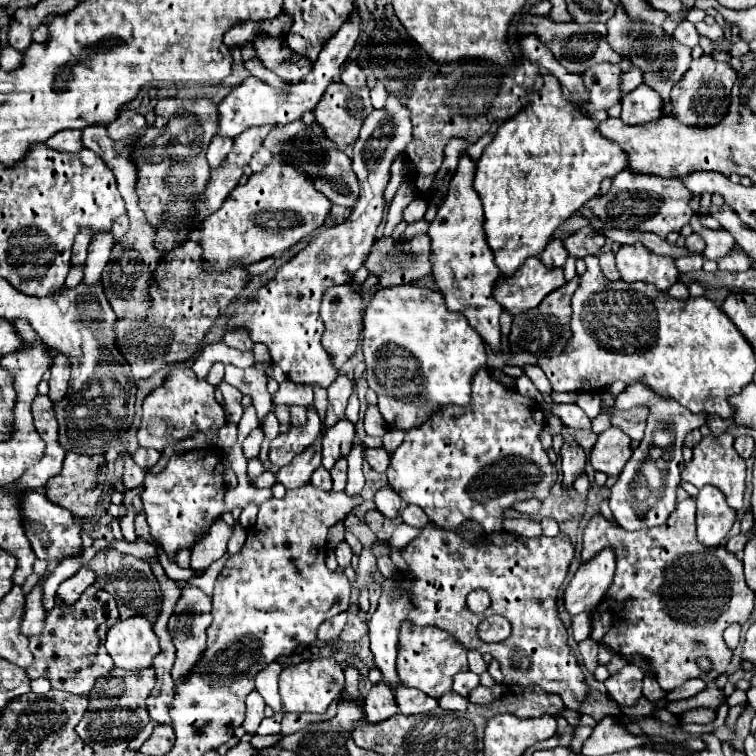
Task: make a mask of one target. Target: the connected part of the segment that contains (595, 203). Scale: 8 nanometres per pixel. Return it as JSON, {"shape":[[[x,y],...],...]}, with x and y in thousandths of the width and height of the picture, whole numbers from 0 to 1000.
{"shape":[[[828,224],[810,237],[804,258],[788,258],[788,263],[778,266],[778,274],[786,279],[786,284],[807,292],[812,300],[839,300],[844,306],[860,306],[881,316],[884,308],[899,306],[918,287],[918,279],[913,274],[915,263],[918,255],[899,237],[873,237],[870,231],[836,231],[836,226]]]}

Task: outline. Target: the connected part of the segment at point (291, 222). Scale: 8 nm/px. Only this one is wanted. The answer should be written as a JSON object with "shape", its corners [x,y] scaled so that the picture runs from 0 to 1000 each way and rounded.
{"shape":[[[365,202],[360,216],[349,226],[328,234],[323,245],[315,245],[291,279],[280,282],[267,295],[262,321],[267,324],[267,340],[275,348],[272,358],[299,358],[312,348],[339,348],[352,340],[368,340],[399,313],[421,303],[434,287],[439,266],[415,247],[413,234],[397,221],[381,216],[376,205]]]}

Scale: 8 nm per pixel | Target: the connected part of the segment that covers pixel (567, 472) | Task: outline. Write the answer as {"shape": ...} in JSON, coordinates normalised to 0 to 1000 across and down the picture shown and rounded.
{"shape":[[[746,586],[741,597],[741,620],[743,620],[743,644],[746,649],[765,634],[765,628],[775,620],[775,602],[772,594],[762,586]]]}

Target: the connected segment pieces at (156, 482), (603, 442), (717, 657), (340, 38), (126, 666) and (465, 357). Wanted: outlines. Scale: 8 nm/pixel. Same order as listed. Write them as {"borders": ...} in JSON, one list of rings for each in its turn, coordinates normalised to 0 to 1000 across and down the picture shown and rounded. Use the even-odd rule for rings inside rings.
{"borders":[[[[259,594],[243,602],[230,602],[220,620],[209,628],[193,626],[188,668],[198,694],[198,708],[209,716],[225,742],[238,726],[254,726],[272,708],[283,687],[296,676],[299,642],[294,634],[294,607],[283,594]]],[[[807,565],[804,570],[794,573],[780,599],[783,618],[802,628],[820,628],[820,623],[836,604],[833,586],[836,581],[817,565]]],[[[915,657],[897,665],[884,689],[873,697],[831,705],[823,697],[812,697],[794,679],[788,679],[772,702],[770,742],[778,742],[796,724],[810,721],[815,726],[815,763],[804,779],[802,795],[783,811],[783,845],[804,853],[812,864],[820,864],[836,874],[836,864],[847,864],[868,893],[878,914],[899,909],[907,898],[926,896],[931,901],[958,890],[960,869],[955,869],[955,835],[966,824],[984,824],[995,811],[995,779],[984,769],[984,747],[958,724],[931,724],[921,713],[921,665]],[[934,866],[942,874],[939,888],[923,882],[923,869]]],[[[468,4],[466,17],[460,20],[460,25],[452,30],[452,36],[429,57],[413,97],[407,97],[402,102],[402,107],[394,112],[384,112],[378,120],[368,120],[352,110],[347,110],[339,102],[325,102],[317,112],[312,112],[291,136],[288,136],[288,179],[291,181],[310,181],[317,179],[323,171],[336,168],[336,165],[349,165],[349,163],[386,163],[397,155],[402,155],[402,149],[413,149],[418,136],[423,136],[429,120],[434,118],[434,112],[442,107],[444,99],[450,99],[452,86],[460,81],[463,67],[471,62],[474,46],[479,41],[479,22],[474,15],[474,7]]],[[[175,816],[153,824],[140,843],[140,858],[151,880],[164,888],[188,888],[201,882],[201,872],[212,864],[209,843],[190,816]]],[[[529,377],[500,382],[481,409],[481,443],[479,462],[484,475],[484,504],[489,515],[500,522],[500,541],[508,557],[526,570],[540,573],[542,567],[556,565],[587,536],[622,536],[624,530],[624,501],[635,488],[646,483],[646,467],[640,451],[622,427],[608,414],[590,409],[587,390],[577,382],[561,382],[550,377]]]]}

